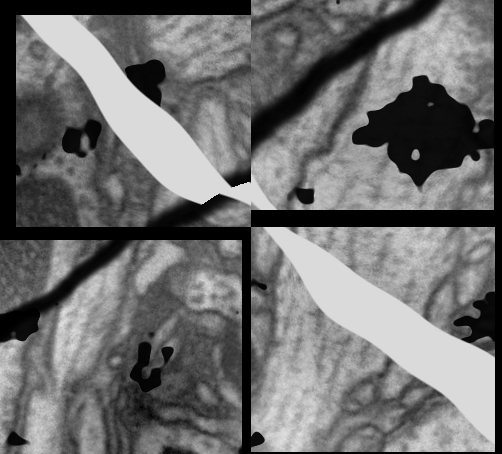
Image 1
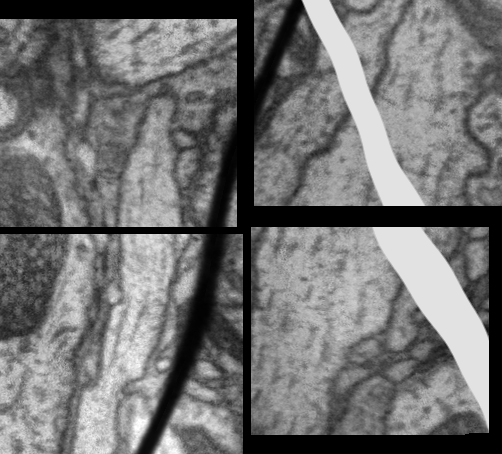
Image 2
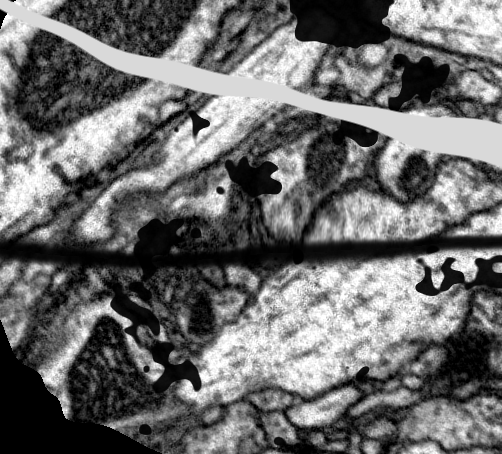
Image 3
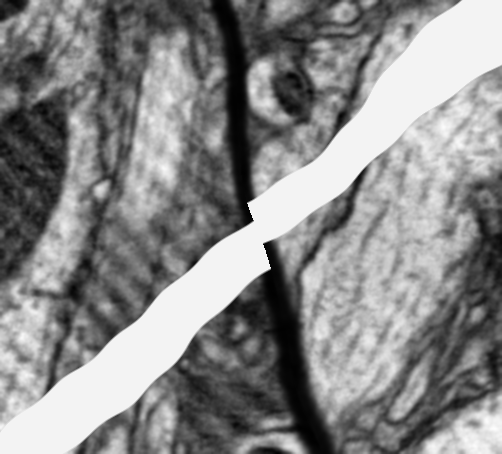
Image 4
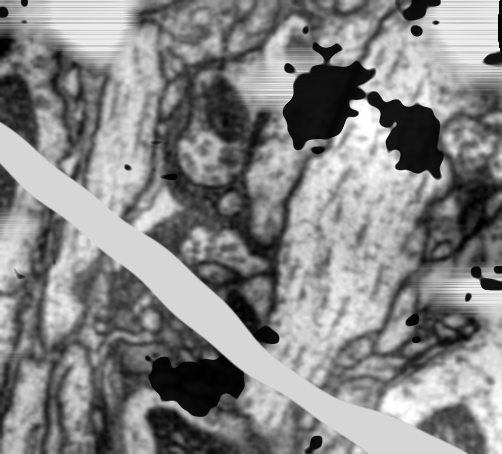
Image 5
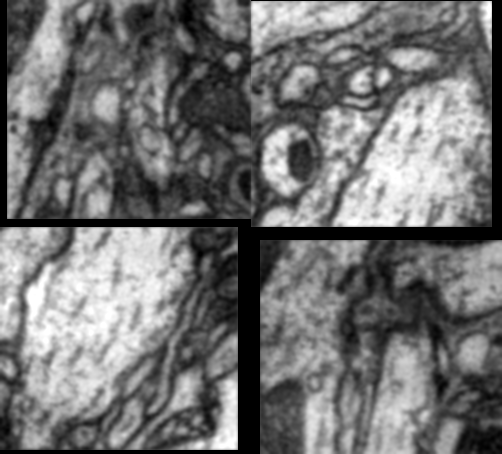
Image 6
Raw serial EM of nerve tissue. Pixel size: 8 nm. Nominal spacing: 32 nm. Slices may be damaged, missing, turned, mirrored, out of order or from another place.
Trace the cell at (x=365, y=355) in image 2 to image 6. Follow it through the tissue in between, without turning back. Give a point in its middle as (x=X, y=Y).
(x=83, y=438)

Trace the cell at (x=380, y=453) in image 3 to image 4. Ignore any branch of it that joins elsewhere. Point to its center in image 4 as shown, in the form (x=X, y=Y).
(x=483, y=377)

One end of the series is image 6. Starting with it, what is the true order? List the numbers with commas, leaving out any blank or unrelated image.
6, 4, 3, 5, 1, 2

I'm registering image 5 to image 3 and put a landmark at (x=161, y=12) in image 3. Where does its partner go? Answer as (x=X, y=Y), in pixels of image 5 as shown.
(x=9, y=117)

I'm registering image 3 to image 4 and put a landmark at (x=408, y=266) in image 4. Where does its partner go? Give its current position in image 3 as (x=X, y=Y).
(x=384, y=304)

